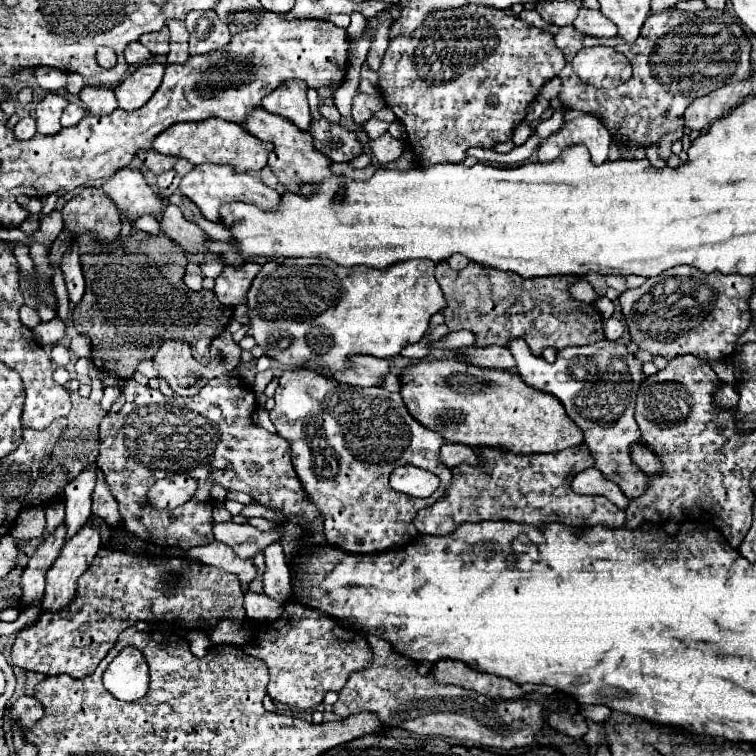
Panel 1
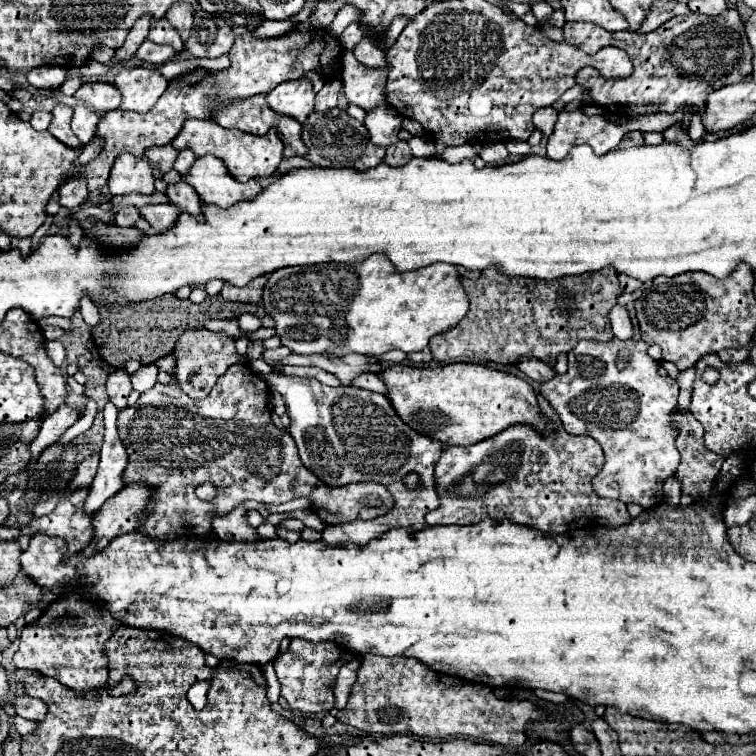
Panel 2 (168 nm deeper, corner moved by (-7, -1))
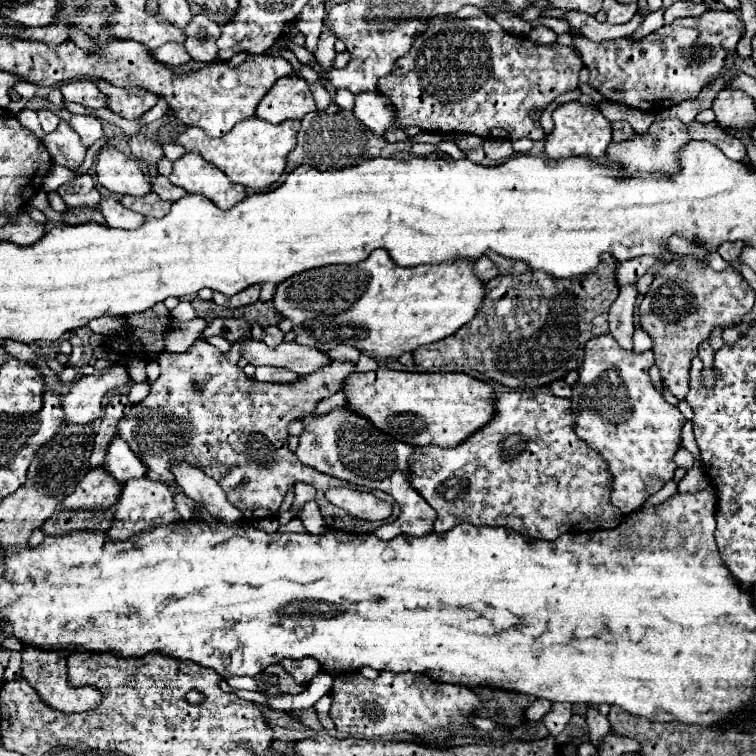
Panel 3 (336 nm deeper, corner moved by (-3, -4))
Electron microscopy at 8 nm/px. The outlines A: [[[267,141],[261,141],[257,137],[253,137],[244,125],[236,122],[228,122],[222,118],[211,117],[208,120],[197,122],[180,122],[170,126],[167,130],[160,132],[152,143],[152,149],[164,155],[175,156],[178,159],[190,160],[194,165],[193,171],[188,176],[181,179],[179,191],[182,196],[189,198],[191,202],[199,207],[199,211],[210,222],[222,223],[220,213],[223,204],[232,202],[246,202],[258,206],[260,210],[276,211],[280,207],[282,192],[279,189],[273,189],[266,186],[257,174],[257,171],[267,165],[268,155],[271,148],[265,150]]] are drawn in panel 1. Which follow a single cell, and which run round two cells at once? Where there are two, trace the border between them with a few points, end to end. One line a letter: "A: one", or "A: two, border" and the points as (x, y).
A: two, border (194, 166), (206, 162), (227, 164), (237, 172), (252, 171), (254, 173)

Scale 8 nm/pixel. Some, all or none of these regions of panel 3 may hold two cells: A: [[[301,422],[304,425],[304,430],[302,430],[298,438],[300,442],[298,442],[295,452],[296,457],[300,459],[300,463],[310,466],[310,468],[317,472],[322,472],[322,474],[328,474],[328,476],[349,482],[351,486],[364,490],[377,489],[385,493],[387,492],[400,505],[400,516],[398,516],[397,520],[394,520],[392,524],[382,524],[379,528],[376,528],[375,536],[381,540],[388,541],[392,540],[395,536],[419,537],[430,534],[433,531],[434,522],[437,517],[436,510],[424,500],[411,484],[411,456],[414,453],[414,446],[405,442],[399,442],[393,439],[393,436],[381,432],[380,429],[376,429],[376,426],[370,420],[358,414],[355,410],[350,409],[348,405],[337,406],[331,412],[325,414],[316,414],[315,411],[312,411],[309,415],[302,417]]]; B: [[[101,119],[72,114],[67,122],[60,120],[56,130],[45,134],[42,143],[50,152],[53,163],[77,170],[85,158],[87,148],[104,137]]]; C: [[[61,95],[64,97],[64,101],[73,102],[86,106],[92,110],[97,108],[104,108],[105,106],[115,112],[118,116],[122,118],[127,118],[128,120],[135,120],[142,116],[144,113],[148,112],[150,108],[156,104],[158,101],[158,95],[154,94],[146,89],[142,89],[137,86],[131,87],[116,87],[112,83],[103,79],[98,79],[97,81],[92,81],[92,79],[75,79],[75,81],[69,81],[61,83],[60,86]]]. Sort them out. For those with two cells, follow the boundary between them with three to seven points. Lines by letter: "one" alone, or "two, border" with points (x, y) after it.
A: one
B: two, border (69, 122), (69, 125), (77, 133), (80, 142), (86, 148)
C: two, border (96, 81), (96, 86), (107, 100), (107, 106)

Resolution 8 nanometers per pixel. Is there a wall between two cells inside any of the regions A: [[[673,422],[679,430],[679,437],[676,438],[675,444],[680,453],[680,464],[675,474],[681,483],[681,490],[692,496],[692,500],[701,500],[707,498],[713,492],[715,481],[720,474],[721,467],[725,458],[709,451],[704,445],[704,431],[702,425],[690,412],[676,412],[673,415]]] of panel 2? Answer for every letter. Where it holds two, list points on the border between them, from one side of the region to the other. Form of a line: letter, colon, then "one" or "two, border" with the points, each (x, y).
A: one

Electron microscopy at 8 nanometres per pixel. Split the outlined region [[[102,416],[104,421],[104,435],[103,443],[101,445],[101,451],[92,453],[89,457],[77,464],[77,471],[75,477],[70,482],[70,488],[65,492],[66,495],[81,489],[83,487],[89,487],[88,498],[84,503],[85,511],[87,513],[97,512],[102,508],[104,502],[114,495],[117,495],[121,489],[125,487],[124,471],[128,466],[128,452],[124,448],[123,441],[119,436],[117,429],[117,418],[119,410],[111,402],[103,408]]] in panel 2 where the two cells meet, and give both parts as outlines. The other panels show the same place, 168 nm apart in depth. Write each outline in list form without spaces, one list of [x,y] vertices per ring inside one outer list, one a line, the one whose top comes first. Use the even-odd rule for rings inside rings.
[[[111,402],[103,409],[105,431],[99,451],[98,472],[89,484],[88,498],[84,503],[87,513],[100,510],[106,500],[117,495],[125,487],[124,471],[128,466],[128,452],[117,429],[119,410]]]
[[[92,453],[89,457],[77,464],[77,471],[75,477],[72,478],[70,482],[70,488],[65,492],[66,495],[76,491],[76,489],[81,489],[83,487],[89,487],[92,483],[94,476],[98,472],[98,466],[100,462],[100,454]]]

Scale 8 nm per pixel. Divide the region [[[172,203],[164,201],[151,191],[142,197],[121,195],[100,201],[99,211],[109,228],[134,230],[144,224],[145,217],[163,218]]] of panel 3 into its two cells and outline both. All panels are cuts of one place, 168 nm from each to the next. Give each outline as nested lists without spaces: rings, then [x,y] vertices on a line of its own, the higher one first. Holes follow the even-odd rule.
[[[153,191],[142,197],[121,195],[118,199],[125,208],[135,210],[145,217],[163,218],[172,207],[170,201],[160,199]]]
[[[118,197],[103,198],[100,201],[99,211],[103,214],[105,225],[109,228],[134,230],[140,228],[145,221],[144,215],[125,208]]]

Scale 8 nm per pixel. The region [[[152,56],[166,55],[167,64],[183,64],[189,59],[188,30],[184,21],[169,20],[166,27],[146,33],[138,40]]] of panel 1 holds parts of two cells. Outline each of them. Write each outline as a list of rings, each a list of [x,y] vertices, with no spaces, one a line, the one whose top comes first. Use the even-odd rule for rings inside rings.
[[[169,20],[166,25],[170,31],[170,51],[167,56],[167,64],[183,64],[189,59],[188,30],[184,21]]]
[[[163,27],[157,32],[146,33],[138,42],[146,46],[152,56],[167,55],[170,51],[170,31]]]

